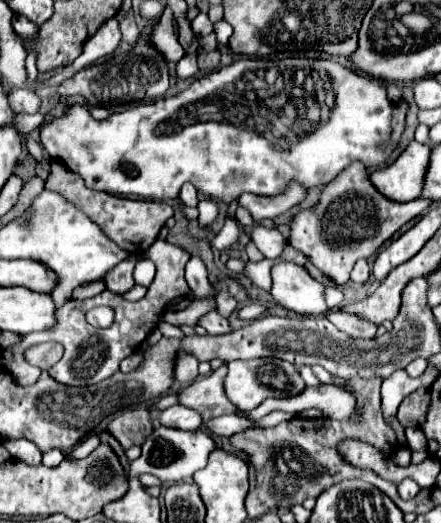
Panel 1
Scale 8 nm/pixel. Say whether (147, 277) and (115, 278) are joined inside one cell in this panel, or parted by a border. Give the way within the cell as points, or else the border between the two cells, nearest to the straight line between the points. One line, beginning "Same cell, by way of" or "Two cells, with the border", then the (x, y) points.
Two cells, with the border (135, 285), (135, 281), (133, 278), (133, 270), (135, 264), (139, 261), (139, 259)

